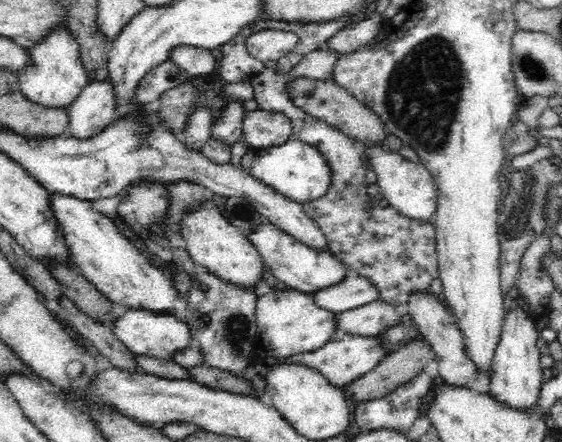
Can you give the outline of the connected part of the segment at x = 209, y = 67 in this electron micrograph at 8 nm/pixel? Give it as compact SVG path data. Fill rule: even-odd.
M179 46L171 52L173 60L185 72L193 76L206 75L218 68L219 55L215 50L207 50L199 46Z

